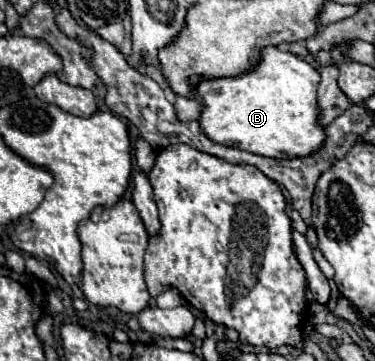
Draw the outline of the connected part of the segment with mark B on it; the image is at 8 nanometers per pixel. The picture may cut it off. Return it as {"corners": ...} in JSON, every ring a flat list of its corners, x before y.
{"corners":[[266,47,258,67,250,73,234,79,204,81,196,87,196,99,204,103,200,127,204,127,204,133,212,141,256,155,274,159,308,157,316,153,326,139,324,127,318,123,318,83,320,73,310,63,290,51]]}

